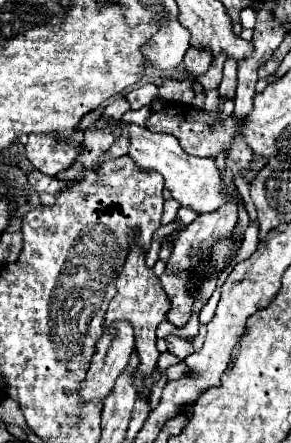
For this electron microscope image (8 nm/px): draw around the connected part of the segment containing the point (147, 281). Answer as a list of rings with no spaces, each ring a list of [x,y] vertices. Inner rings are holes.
[[[130,249],[130,257],[126,259],[126,265],[118,277],[116,285],[118,293],[110,301],[110,307],[104,317],[104,327],[110,323],[118,321],[128,321],[134,329],[134,339],[136,339],[136,355],[138,355],[138,367],[132,373],[132,381],[138,393],[142,393],[142,401],[150,405],[150,387],[144,385],[144,379],[152,375],[156,361],[158,361],[158,349],[156,349],[156,327],[160,321],[164,321],[164,315],[170,311],[170,301],[166,293],[160,289],[158,279],[154,277],[154,271],[144,265],[144,253],[138,253],[138,249]]]

